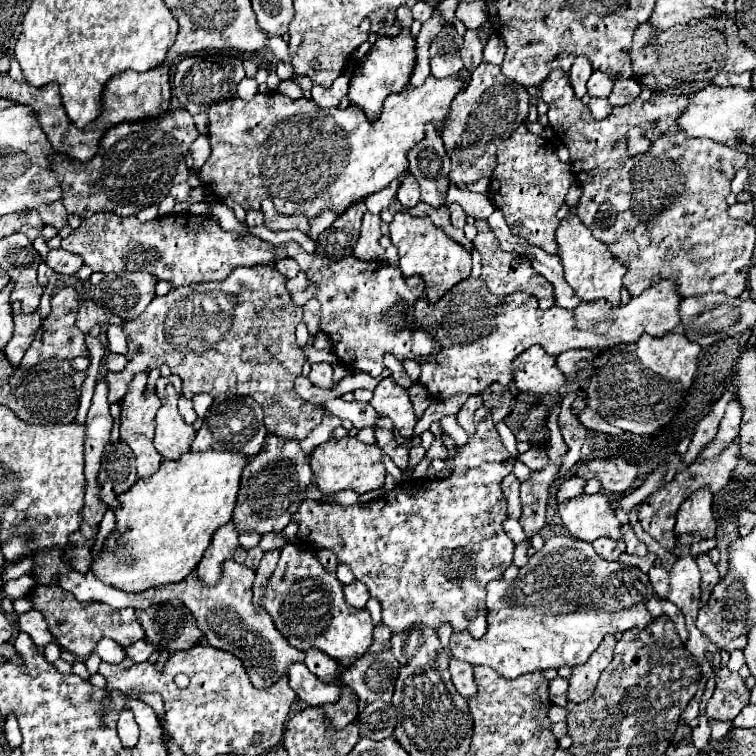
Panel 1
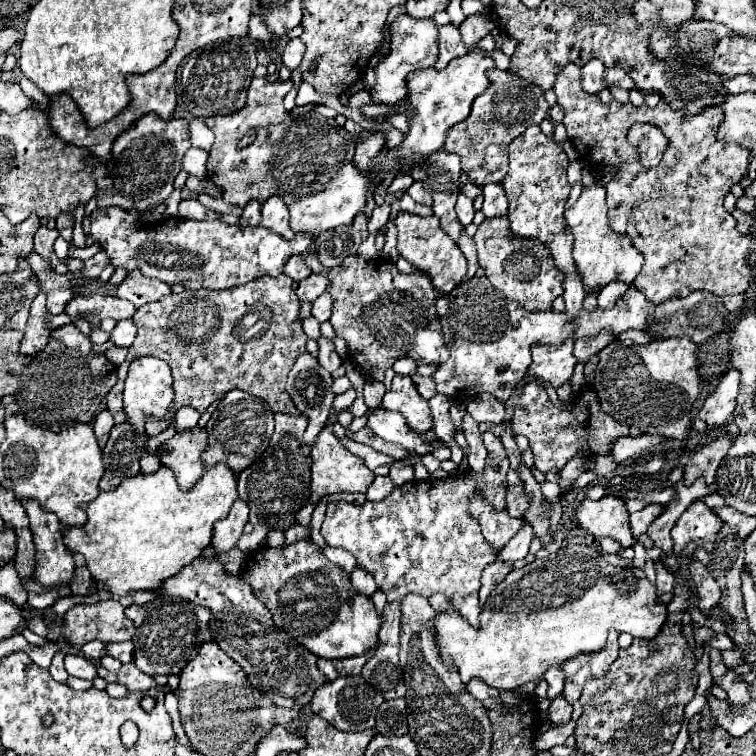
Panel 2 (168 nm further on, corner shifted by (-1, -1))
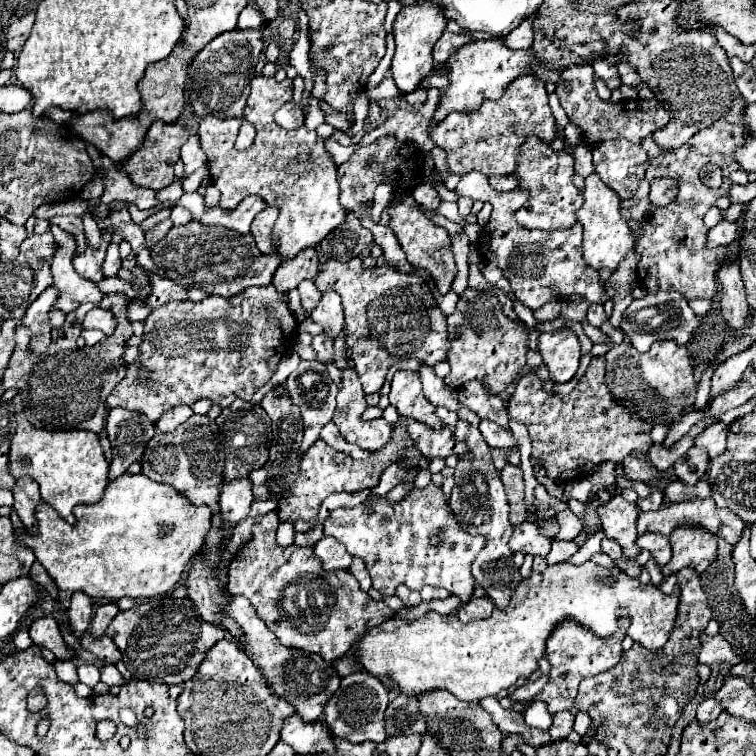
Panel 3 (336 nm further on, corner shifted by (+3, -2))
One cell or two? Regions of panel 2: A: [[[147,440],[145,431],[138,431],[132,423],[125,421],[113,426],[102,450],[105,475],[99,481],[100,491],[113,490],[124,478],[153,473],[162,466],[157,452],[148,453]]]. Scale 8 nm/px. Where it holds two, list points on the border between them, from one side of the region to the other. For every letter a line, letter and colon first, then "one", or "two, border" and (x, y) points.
A: two, border (146, 448), (139, 460), (142, 472)

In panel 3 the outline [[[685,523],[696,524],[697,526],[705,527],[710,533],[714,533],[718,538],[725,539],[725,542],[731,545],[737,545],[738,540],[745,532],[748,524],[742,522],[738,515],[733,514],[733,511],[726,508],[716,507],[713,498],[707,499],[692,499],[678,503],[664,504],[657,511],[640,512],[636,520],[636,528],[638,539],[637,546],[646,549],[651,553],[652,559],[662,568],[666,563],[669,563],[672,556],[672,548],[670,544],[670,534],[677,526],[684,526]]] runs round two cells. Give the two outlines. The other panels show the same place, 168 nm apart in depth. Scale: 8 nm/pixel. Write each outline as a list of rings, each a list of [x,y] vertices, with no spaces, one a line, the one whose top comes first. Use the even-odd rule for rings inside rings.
[[[707,498],[664,504],[657,511],[640,512],[636,520],[636,528],[638,536],[646,532],[662,533],[662,535],[670,536],[675,527],[684,526],[685,523],[705,527],[710,533],[714,533],[718,538],[725,539],[725,542],[731,543],[733,546],[737,545],[738,540],[741,540],[741,536],[743,536],[745,528],[748,526],[748,524],[742,522],[741,518],[738,518],[738,515],[733,514],[733,511],[716,507],[713,498]]]
[[[646,532],[638,536],[636,542],[641,550],[649,551],[652,559],[662,568],[666,563],[669,563],[672,556],[670,536],[662,535],[662,533]]]

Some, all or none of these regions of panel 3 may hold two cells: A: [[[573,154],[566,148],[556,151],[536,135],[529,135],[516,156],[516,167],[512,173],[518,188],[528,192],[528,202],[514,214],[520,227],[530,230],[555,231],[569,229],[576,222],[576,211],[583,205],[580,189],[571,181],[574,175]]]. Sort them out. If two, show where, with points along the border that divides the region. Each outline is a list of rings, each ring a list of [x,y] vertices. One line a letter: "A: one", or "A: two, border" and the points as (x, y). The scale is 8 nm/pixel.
A: one

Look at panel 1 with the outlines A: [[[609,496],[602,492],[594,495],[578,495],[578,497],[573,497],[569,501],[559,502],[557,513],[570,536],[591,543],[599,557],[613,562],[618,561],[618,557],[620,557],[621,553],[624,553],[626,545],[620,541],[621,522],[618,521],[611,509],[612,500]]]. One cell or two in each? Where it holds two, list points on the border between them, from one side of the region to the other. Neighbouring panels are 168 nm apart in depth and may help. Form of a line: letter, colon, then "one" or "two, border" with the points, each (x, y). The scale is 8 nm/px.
A: two, border (619, 539), (602, 536), (596, 538), (591, 544)

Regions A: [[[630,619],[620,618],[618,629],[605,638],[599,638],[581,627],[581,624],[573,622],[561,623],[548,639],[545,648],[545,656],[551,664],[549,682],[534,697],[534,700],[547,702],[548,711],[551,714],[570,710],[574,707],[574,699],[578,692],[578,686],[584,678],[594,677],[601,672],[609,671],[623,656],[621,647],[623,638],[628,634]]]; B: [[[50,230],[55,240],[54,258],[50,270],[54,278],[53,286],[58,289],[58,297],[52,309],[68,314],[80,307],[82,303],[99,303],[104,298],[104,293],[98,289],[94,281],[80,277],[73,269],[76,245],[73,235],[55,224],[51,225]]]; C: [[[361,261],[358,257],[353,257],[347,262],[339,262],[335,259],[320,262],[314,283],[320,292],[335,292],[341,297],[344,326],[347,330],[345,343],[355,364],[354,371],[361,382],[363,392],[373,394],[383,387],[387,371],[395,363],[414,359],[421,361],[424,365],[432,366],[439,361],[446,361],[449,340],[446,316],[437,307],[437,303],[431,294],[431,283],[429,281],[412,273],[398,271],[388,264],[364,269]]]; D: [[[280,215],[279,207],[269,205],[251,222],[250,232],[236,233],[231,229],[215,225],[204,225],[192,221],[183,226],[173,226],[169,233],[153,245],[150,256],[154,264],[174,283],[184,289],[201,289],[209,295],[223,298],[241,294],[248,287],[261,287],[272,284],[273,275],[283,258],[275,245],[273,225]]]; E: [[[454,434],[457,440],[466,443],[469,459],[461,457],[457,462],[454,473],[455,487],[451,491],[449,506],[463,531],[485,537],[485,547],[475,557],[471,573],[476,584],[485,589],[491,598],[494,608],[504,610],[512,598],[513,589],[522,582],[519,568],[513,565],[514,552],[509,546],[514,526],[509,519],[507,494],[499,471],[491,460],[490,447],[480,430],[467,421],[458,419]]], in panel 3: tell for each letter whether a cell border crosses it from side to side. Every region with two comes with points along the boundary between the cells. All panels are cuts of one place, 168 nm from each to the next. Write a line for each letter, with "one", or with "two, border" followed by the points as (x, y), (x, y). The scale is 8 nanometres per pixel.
A: one
B: one
C: one
D: two, border (250, 231), (253, 242), (259, 250), (268, 253), (275, 249)
E: one

